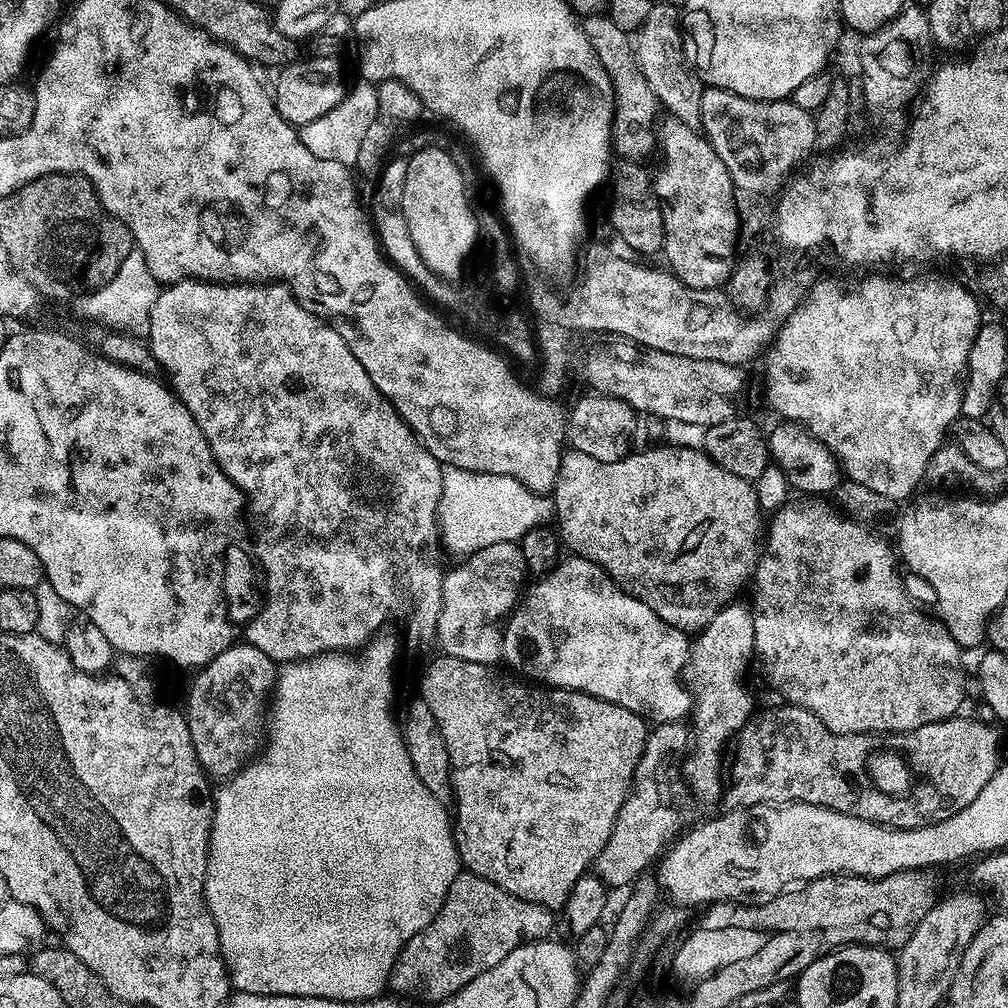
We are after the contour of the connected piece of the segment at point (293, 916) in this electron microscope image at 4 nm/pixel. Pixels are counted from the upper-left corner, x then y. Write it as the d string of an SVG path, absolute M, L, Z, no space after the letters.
M387 631L373 636L358 654L351 651L323 652L321 656L287 661L276 673L276 687L270 697L270 711L266 717L266 743L262 751L235 776L227 777L220 789L215 789L204 901L218 930L220 953L228 970L228 979L237 992L373 1000L389 985L388 976L392 973L400 948L435 918L448 897L454 878L462 871L449 809L430 794L415 773L398 723L398 712L396 714L392 709L396 704L396 659L400 656L400 644L395 634Z

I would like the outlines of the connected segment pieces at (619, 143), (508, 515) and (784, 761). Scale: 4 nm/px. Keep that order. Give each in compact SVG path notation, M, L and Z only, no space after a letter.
M606 14L585 15L582 27L594 54L598 54L607 83L616 92L616 115L612 118L615 155L624 160L647 161L647 156L651 152L653 155L658 148L658 101L654 90L650 90L650 82L646 82L646 74L642 74L640 63L636 61L633 37L614 26Z
M445 467L441 490L438 540L457 558L470 557L476 551L493 546L494 543L519 542L526 530L543 524L551 525L556 515L556 506L551 495L530 490L522 482L518 482L518 478L502 474Z
M781 703L781 708L768 708L765 712L757 711L741 728L738 735L735 737L734 746L736 744L736 753L732 756L732 765L730 763L726 768L726 787L723 789L723 803L728 803L729 809L733 808L749 808L755 804L813 804L814 806L822 806L829 808L835 812L842 814L850 814L857 816L863 820L869 820L875 824L887 824L889 828L917 828L923 824L933 824L939 820L950 818L953 812L962 810L966 806L970 806L970 802L974 802L974 798L978 798L978 790L982 790L982 786L986 786L986 782L990 782L992 775L996 773L996 769L1002 763L1000 757L1000 736L988 724L983 724L980 720L967 720L964 714L957 714L948 720L942 722L934 722L926 726L918 726L918 730L907 734L896 734L891 737L892 743L890 748L893 752L903 756L905 762L908 763L909 770L912 772L912 779L915 787L904 793L904 795L888 795L880 792L879 789L872 784L868 776L868 758L873 751L874 745L871 744L869 737L864 734L834 734L830 730L826 730L826 726L816 715L810 710L800 708L797 704Z

